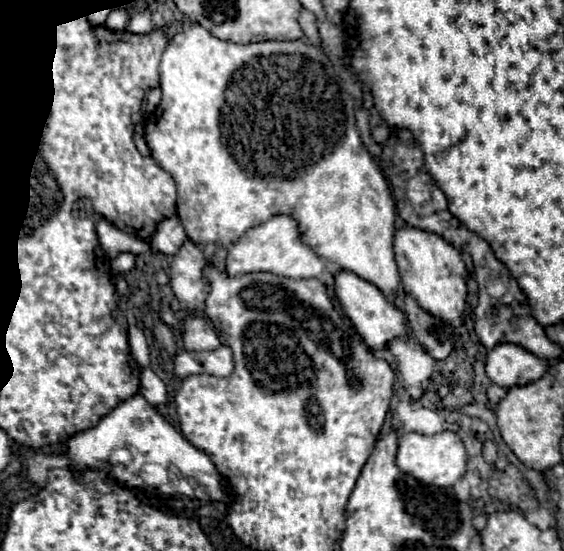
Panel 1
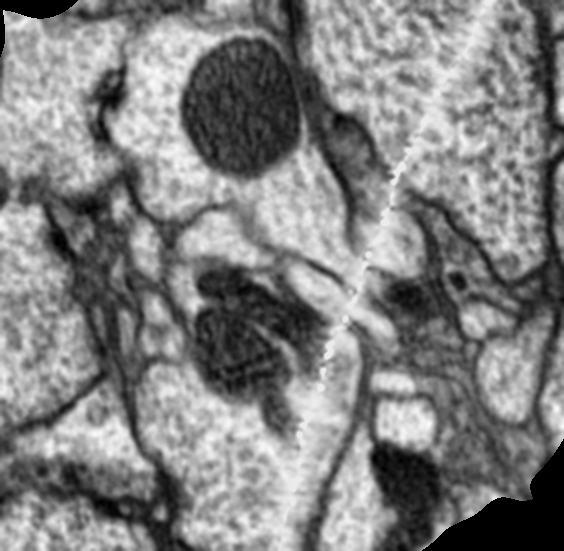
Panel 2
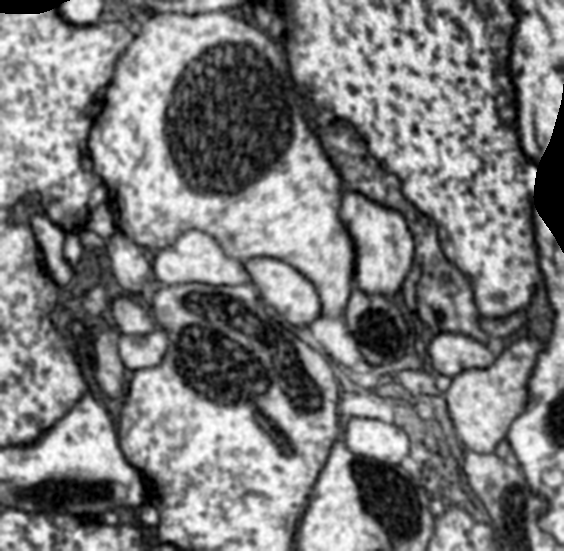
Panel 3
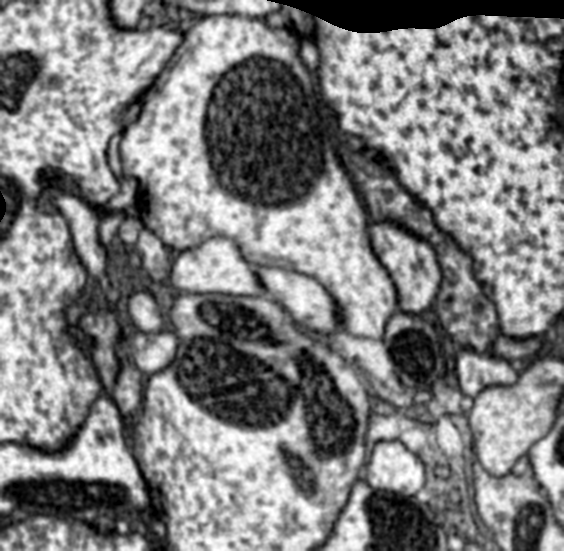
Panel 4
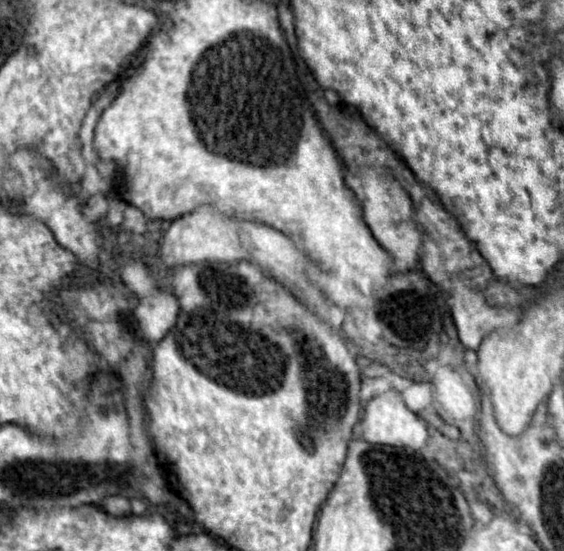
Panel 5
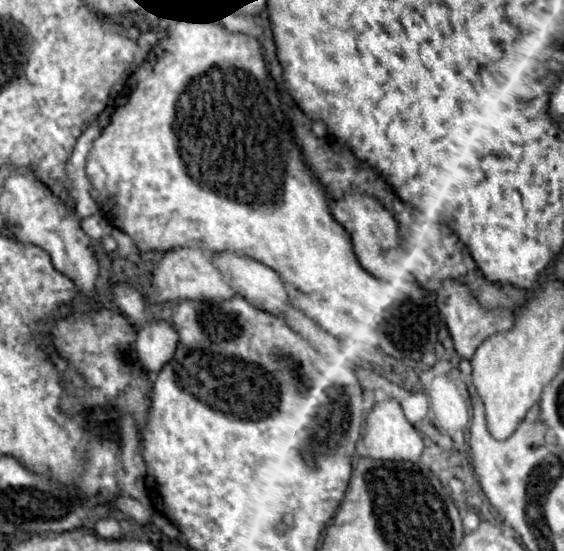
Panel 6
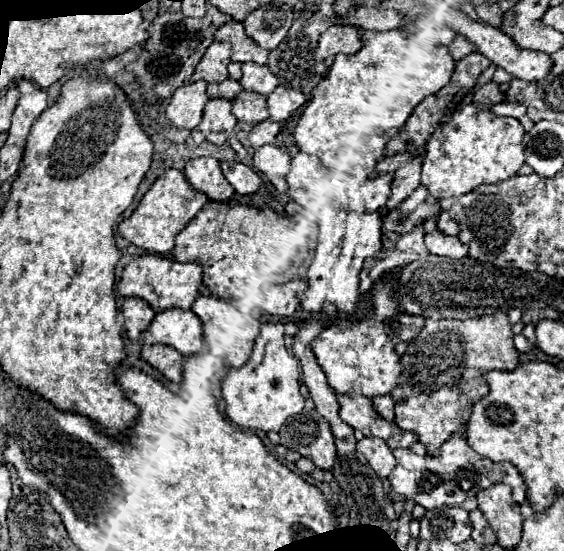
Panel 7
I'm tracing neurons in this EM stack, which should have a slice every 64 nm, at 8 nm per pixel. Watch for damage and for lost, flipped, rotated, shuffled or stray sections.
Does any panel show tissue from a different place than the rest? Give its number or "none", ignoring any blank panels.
7

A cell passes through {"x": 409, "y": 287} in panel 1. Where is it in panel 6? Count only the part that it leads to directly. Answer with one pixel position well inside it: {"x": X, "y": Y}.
{"x": 373, "y": 231}

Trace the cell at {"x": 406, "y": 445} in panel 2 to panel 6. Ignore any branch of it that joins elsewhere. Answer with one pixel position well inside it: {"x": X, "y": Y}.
{"x": 391, "y": 437}

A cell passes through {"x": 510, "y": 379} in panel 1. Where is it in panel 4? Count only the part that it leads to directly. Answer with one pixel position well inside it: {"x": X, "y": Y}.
{"x": 474, "y": 372}

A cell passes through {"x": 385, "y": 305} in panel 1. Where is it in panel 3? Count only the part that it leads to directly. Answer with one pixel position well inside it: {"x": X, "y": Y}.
{"x": 300, "y": 305}

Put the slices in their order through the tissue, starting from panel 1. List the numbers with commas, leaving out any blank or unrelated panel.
1, 2, 3, 4, 5, 6

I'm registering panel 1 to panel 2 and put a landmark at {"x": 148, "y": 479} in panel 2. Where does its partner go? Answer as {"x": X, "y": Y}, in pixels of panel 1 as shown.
{"x": 200, "y": 475}

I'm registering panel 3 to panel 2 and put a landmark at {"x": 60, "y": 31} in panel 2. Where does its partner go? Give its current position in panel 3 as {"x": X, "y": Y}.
{"x": 49, "y": 48}

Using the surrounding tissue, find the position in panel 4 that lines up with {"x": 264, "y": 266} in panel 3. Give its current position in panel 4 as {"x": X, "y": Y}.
{"x": 293, "y": 281}

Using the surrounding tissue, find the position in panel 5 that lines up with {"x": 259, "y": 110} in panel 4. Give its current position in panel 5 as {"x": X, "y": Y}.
{"x": 239, "y": 80}

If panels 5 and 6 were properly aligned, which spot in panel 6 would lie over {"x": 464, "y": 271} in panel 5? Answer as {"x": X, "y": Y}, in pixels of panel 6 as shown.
{"x": 457, "y": 278}

